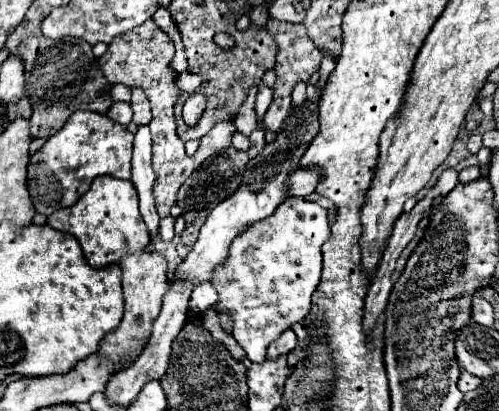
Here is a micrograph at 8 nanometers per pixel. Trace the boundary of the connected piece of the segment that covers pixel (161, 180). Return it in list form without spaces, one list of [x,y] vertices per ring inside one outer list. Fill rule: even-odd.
[[[148,18],[138,28],[132,28],[130,32],[124,32],[114,40],[106,54],[100,56],[100,66],[110,84],[124,84],[124,86],[138,86],[146,92],[152,108],[152,120],[150,120],[150,132],[152,132],[152,168],[156,170],[156,182],[154,182],[154,200],[160,218],[170,214],[170,206],[176,202],[176,192],[182,186],[182,182],[194,172],[194,168],[200,164],[200,160],[190,158],[184,152],[184,142],[176,132],[174,124],[174,104],[180,96],[178,88],[178,74],[172,70],[170,62],[174,58],[174,44],[170,36],[156,26],[152,18]]]

